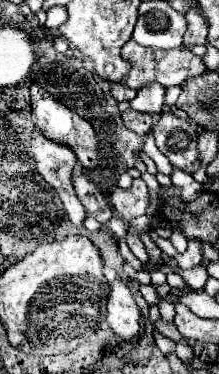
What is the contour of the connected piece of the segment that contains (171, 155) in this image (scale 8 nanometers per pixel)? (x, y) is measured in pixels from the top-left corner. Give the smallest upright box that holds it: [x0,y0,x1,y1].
[152,112,198,168]

